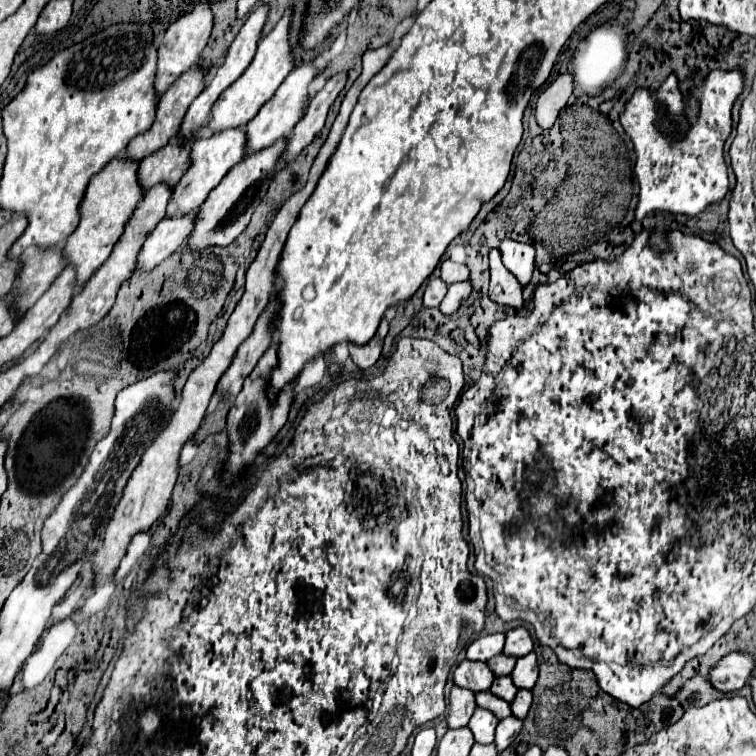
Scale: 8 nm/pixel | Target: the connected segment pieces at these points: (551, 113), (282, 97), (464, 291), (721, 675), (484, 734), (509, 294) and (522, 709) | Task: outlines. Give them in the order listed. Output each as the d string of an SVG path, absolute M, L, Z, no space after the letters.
M568 71L560 73L548 85L548 89L542 91L542 95L538 97L538 103L536 103L536 121L540 127L548 129L554 125L558 113L566 107L572 91L574 91L574 79Z
M306 61L300 67L292 69L292 73L284 79L284 83L276 89L272 99L268 103L264 103L262 109L256 113L256 117L252 121L248 121L248 125L244 127L244 131L246 131L244 155L266 149L266 147L274 145L278 139L288 137L288 133L292 133L292 125L296 125L296 121L300 119L300 113L304 111L304 105L308 103L306 87L316 77L316 73L318 73L318 69L312 65L312 61Z
M458 281L458 283L452 283L444 301L440 303L440 311L444 315L452 315L458 311L458 307L462 305L464 299L468 299L472 293L472 283L470 281Z
M734 651L734 653L726 655L710 671L710 681L714 687L718 687L724 693L738 691L750 679L752 669L754 669L754 655L744 653L744 651Z
M478 707L468 723L468 727L472 729L474 733L474 739L476 743L492 743L494 741L494 735L496 735L496 725L498 725L498 717L490 711L490 709L484 709L484 707Z
M500 249L490 251L490 299L494 303L500 303L504 307L514 307L522 309L524 299L522 299L522 285L520 281L504 267Z
M520 689L518 695L516 695L516 699L510 703L510 707L512 707L512 715L524 719L524 717L528 715L530 705L532 705L532 691L530 691L530 689Z

